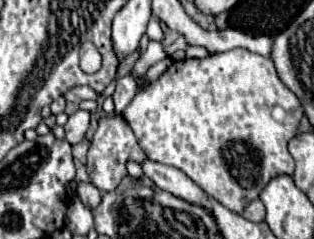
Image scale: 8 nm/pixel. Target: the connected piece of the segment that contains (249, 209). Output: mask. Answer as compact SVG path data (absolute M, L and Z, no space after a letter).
M253 199L253 201L243 209L243 217L249 219L249 221L255 221L255 223L263 221L263 219L265 219L265 207L263 207L263 203L261 203L259 199Z

